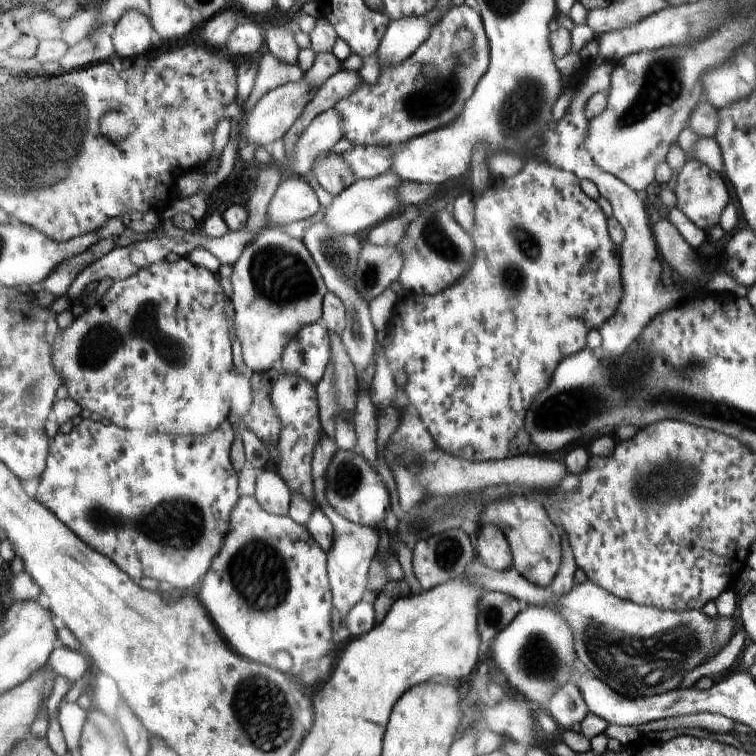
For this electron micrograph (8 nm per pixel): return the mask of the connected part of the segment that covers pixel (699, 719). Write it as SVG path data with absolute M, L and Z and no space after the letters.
M697 713L694 715L683 715L669 717L663 720L650 722L643 725L642 730L663 731L668 729L699 727L706 730L713 730L716 733L725 734L727 731L733 733L734 721L720 714Z

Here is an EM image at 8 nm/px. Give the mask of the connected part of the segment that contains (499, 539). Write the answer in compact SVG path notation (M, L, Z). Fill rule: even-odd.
M482 525L477 530L480 561L488 568L503 572L510 569L512 556L509 542L502 530L493 525Z

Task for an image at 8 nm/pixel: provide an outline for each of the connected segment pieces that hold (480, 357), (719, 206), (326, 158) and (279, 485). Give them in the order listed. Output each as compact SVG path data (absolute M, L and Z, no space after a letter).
M528 158L528 160L524 162L522 170L520 170L520 172L518 172L515 176L510 176L509 178L496 176L491 177L493 177L493 179L488 180L487 188L484 188L483 193L478 195L474 202L475 218L470 236L472 237L473 244L475 246L475 252L470 271L468 271L466 275L463 275L454 285L444 291L438 292L437 294L422 295L406 291L406 294L403 297L400 297L399 299L397 298L396 302L394 302L394 309L392 310L390 320L388 320L385 330L390 338L390 342L389 345L387 345L383 350L387 364L392 372L395 373L399 370L406 372L408 382L406 382L406 386L404 386L404 392L406 393L406 396L408 396L411 411L414 412L409 414L409 418L414 420L414 422L412 422L412 424L414 424L414 428L424 428L424 432L429 433L431 436L433 445L438 446L442 452L448 453L450 456L457 455L462 459L470 461L496 461L497 459L506 459L510 456L524 455L528 453L533 441L531 440L529 431L527 430L526 414L531 409L531 405L536 399L539 398L542 392L546 391L547 388L551 386L551 382L554 380L555 371L559 365L568 357L583 351L584 346L586 346L586 334L588 334L592 328L599 330L615 314L616 310L618 310L620 302L622 302L623 296L622 260L621 256L618 256L616 248L612 246L610 238L608 238L608 230L606 230L606 214L604 214L603 210L600 209L598 201L588 200L588 196L586 196L586 194L582 194L582 190L580 190L580 180L576 178L574 173L559 170L554 166L550 166L550 164L546 164L546 162L534 160L534 158Z
M688 159L679 170L674 192L677 208L703 231L718 225L724 208L732 202L732 184L728 184L728 176L724 176L724 172L715 172L695 159Z
M323 153L316 158L311 172L308 174L314 175L318 184L328 192L337 196L341 194L346 188L349 188L356 180L343 162L341 154L336 155L331 153Z
M264 470L258 475L253 497L272 515L289 514L291 491L276 471Z

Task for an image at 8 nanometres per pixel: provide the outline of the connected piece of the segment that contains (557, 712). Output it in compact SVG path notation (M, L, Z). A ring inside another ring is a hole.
M572 682L564 684L555 692L546 711L562 731L571 729L572 724L582 722L590 714L580 691Z

